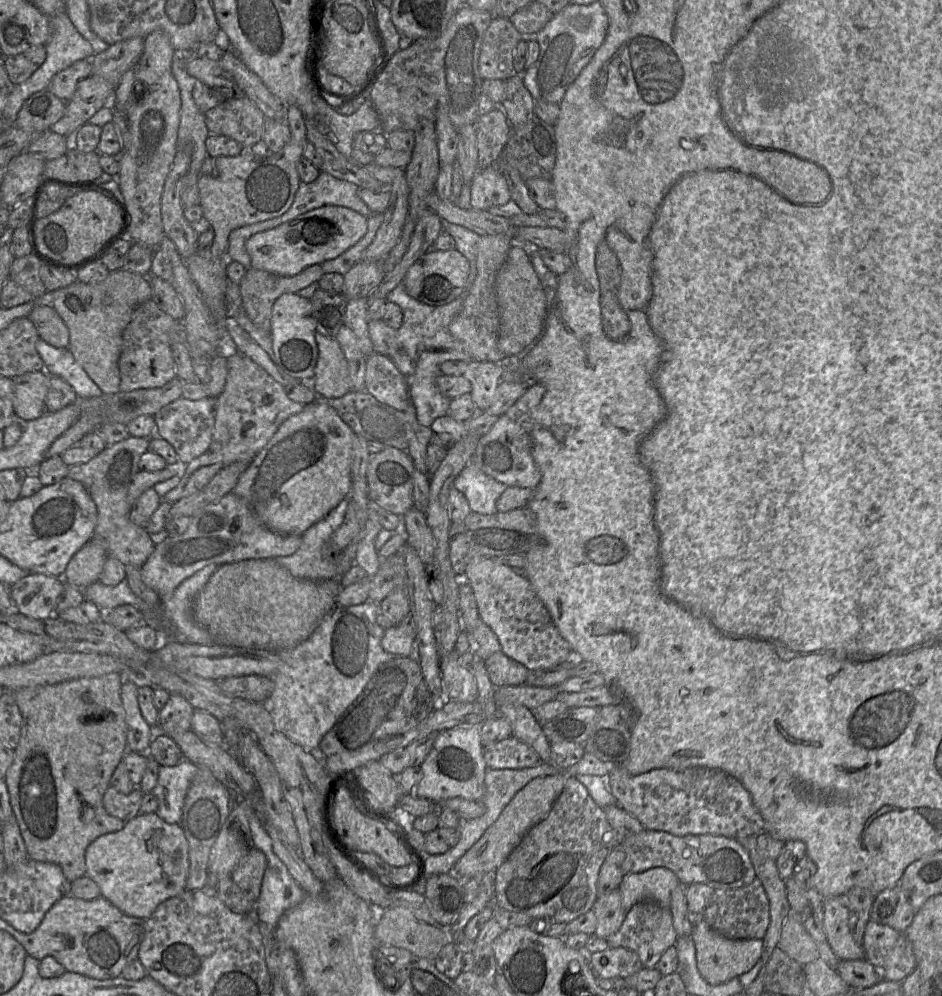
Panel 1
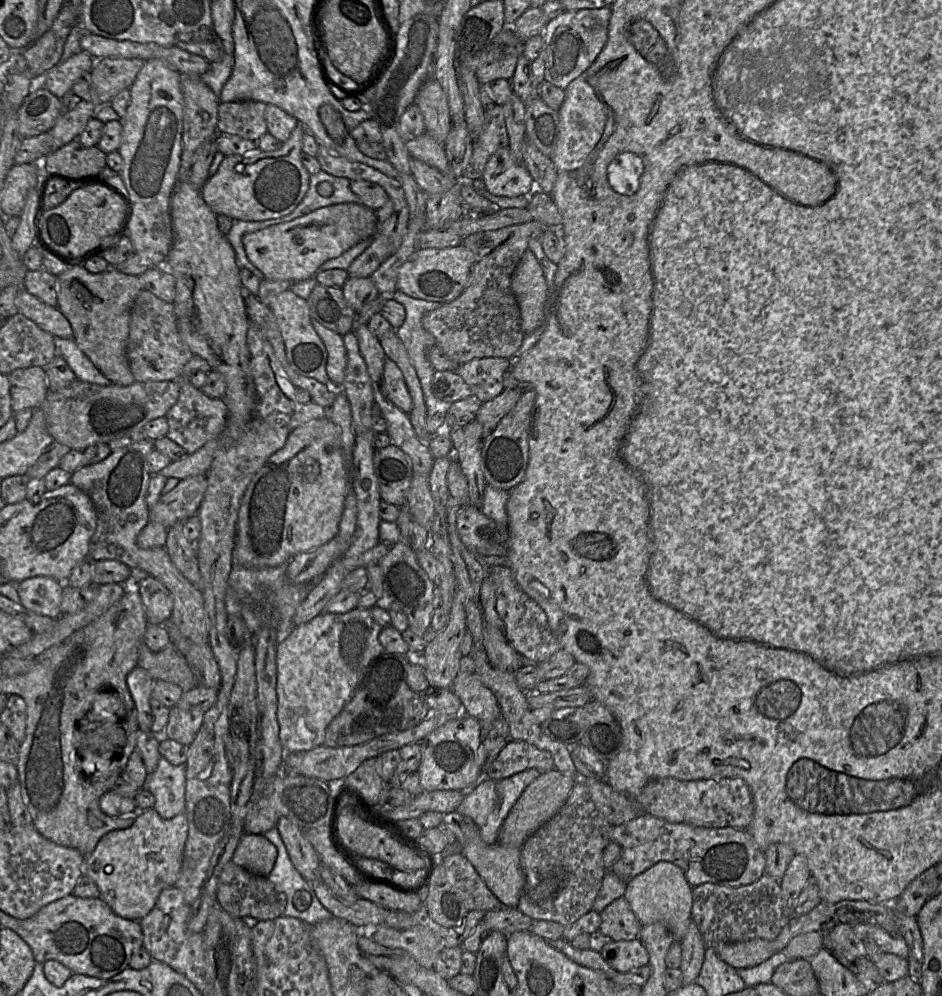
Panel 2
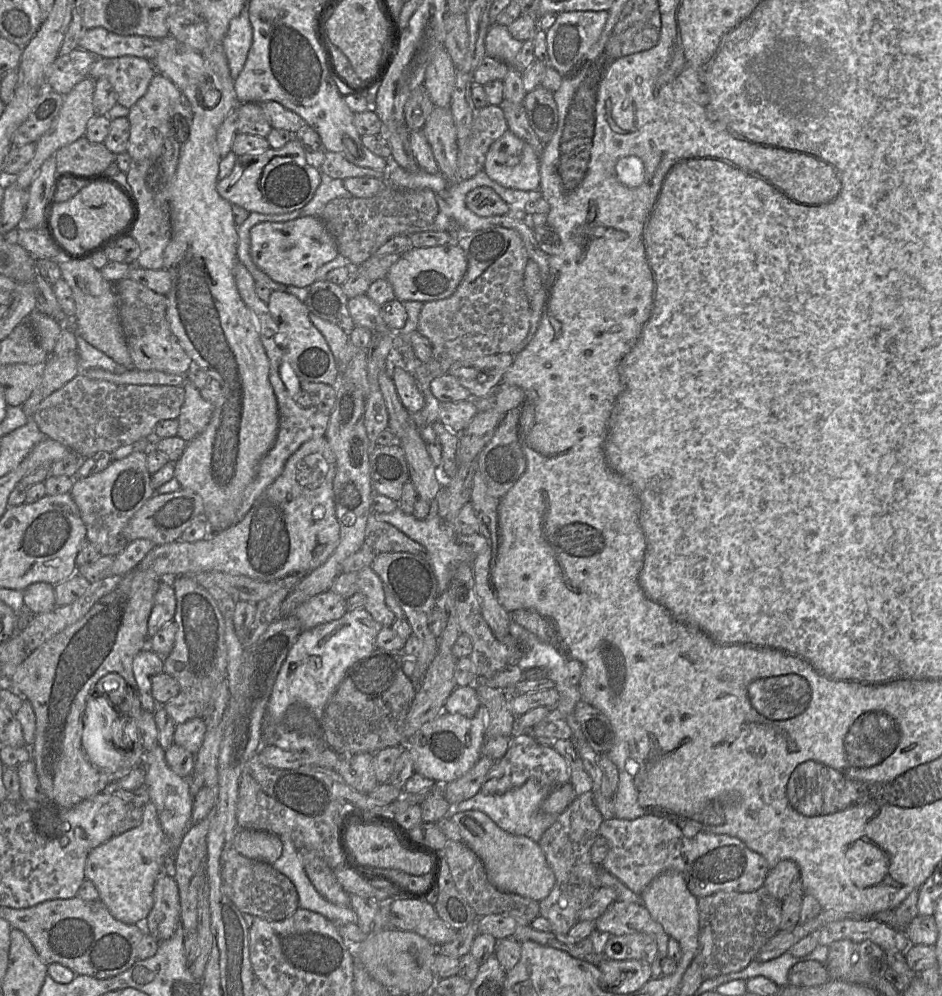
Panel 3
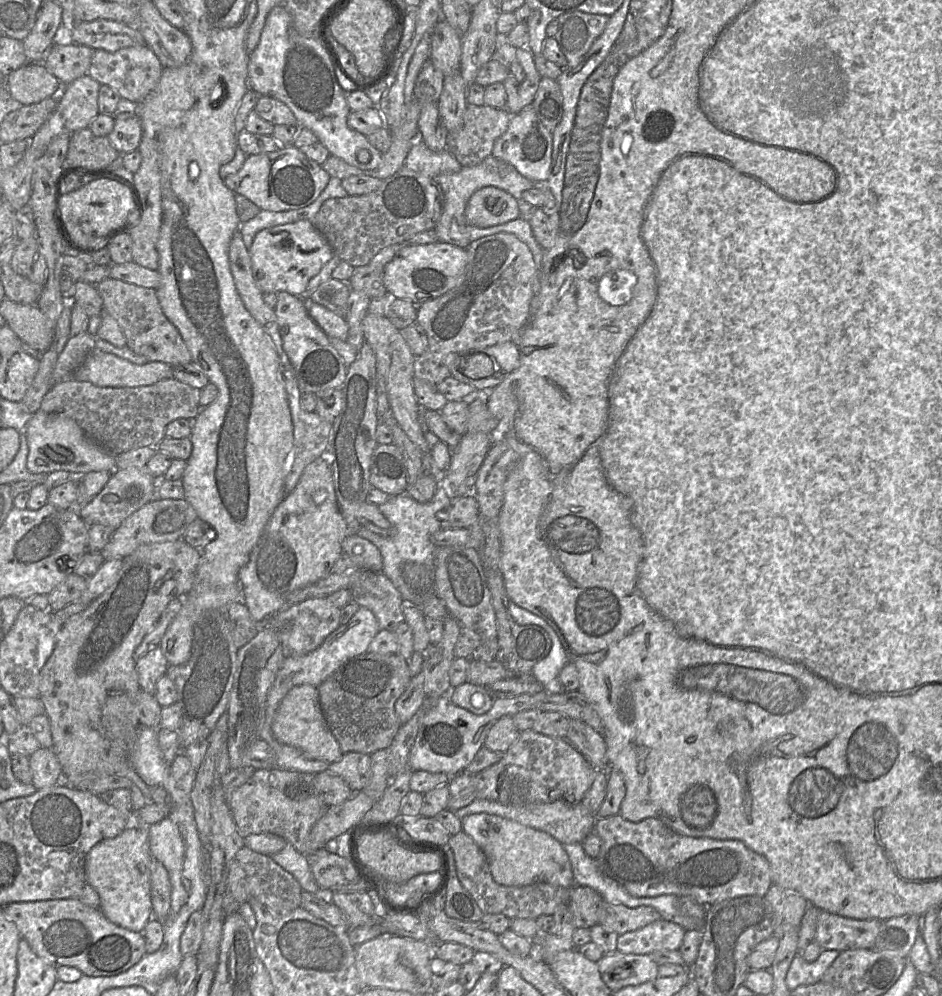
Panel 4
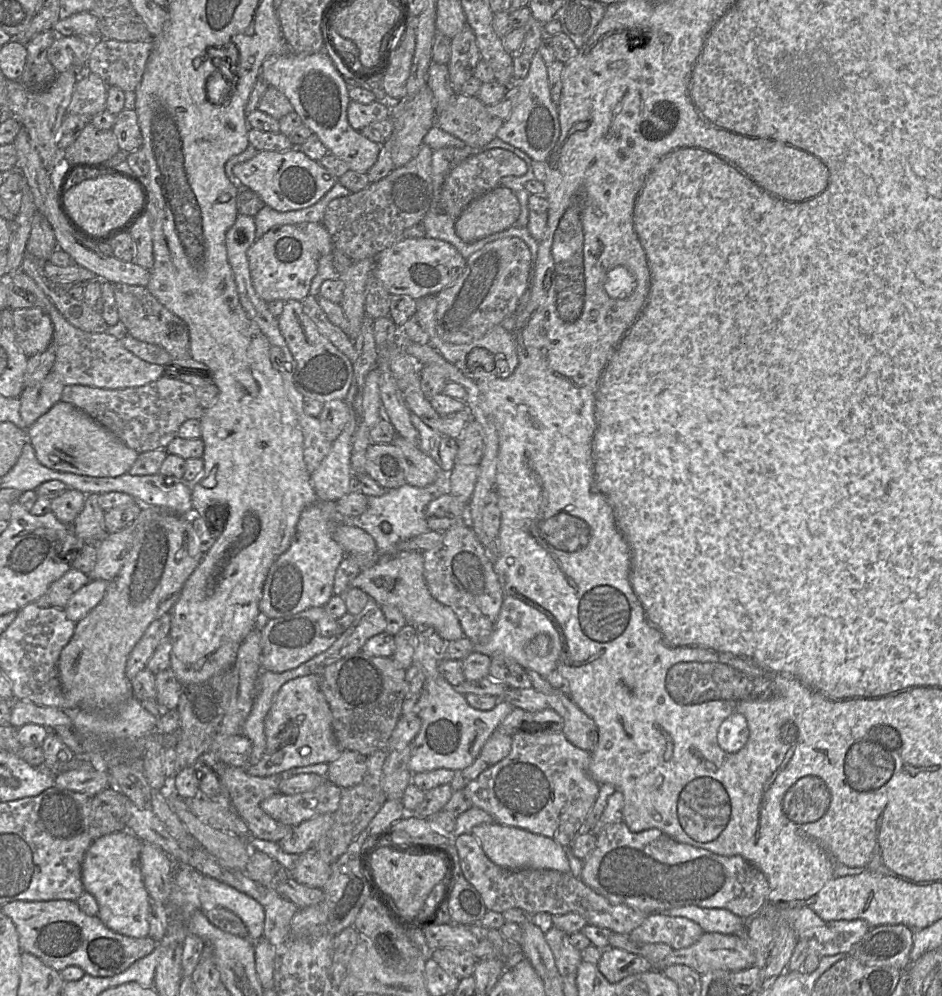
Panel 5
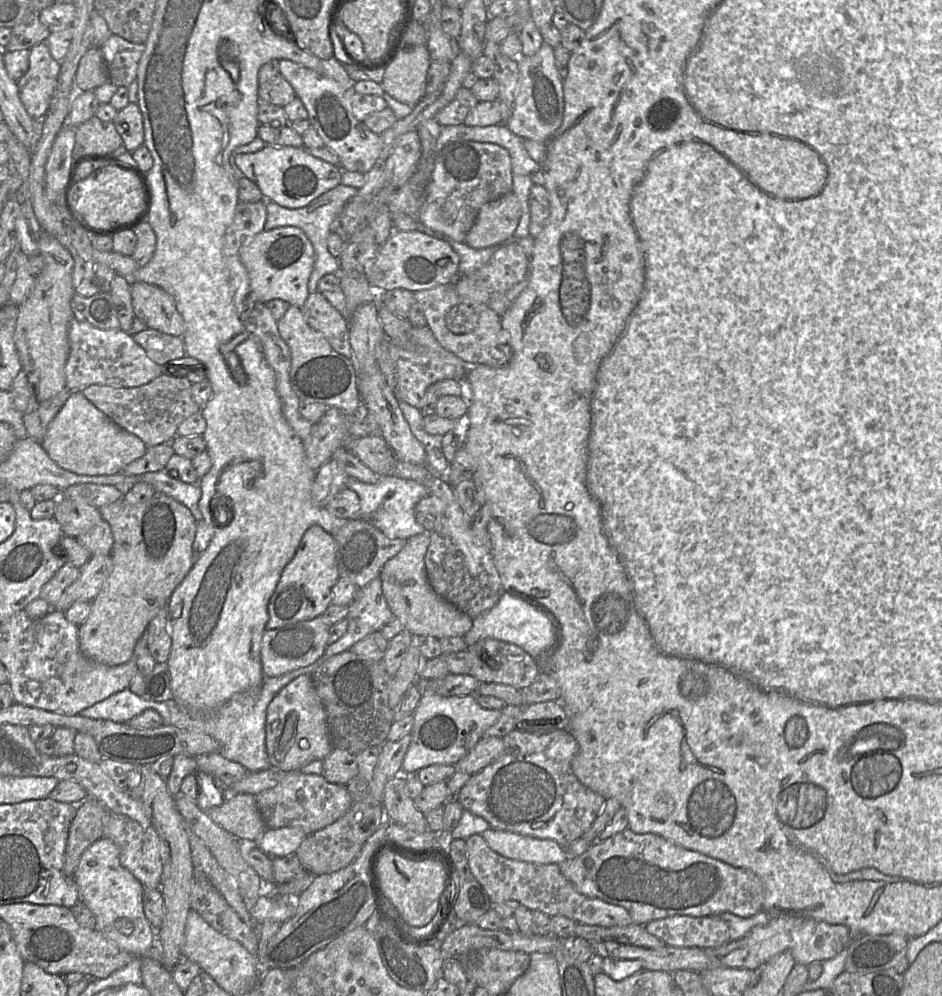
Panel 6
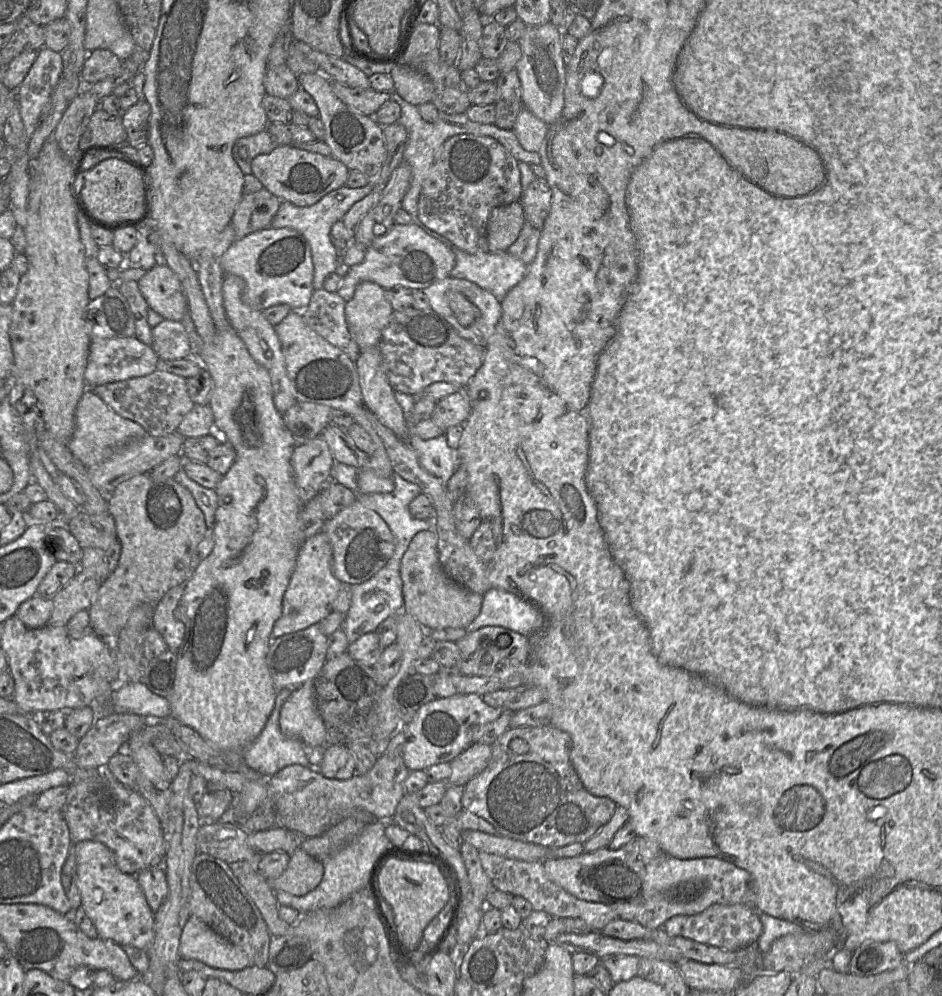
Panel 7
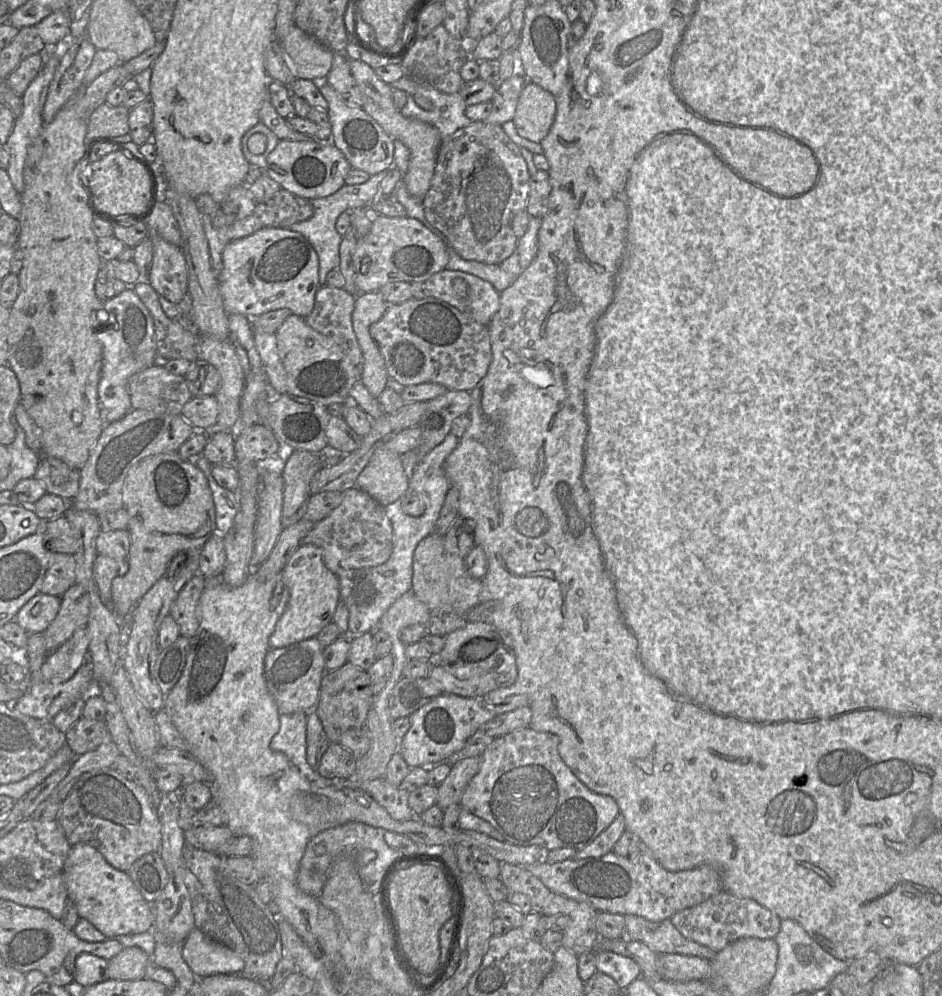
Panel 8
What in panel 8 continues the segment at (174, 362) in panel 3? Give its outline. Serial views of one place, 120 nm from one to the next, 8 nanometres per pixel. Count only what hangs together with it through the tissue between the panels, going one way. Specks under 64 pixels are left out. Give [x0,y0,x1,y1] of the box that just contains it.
[146,235,188,305]

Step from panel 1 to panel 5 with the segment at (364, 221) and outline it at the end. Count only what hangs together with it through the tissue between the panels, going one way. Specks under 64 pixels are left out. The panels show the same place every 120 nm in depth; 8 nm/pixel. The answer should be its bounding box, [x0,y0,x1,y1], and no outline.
[247,223,332,302]

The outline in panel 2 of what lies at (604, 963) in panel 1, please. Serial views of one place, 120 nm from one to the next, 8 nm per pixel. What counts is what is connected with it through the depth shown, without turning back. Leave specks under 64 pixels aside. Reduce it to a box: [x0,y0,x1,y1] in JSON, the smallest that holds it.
[599,939,649,972]

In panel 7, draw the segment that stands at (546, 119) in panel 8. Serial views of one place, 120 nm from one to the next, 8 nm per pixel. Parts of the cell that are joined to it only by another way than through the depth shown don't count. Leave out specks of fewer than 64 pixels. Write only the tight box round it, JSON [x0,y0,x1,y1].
[513,107,548,152]

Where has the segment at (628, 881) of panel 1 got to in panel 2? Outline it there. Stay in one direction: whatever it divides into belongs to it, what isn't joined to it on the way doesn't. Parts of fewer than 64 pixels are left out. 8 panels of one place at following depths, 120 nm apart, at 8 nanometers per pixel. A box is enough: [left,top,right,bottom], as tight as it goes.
[624,861,692,942]

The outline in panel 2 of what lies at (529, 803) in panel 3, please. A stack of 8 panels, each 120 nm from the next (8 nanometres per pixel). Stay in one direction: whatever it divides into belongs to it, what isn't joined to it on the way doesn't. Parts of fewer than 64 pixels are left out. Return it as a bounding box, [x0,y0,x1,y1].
[456,769,540,843]

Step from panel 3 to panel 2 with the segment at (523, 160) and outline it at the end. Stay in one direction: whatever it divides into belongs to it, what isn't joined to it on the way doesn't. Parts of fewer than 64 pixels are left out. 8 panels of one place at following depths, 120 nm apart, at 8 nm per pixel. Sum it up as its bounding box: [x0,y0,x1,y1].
[481,147,535,197]

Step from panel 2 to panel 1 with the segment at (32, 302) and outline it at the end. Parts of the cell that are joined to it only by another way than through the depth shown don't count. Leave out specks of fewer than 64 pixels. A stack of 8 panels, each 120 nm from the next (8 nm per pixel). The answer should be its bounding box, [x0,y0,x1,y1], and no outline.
[28,301,69,348]

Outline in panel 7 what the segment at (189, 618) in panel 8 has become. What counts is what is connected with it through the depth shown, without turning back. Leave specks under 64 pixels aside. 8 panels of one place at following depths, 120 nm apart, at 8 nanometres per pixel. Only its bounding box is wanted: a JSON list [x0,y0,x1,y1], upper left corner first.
[152,585,185,651]

